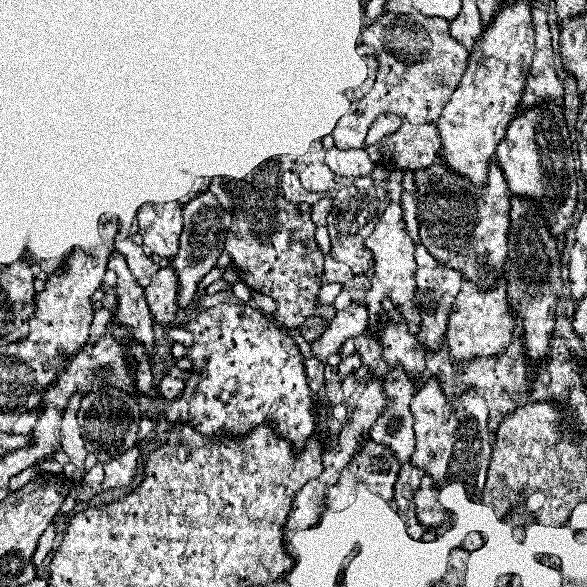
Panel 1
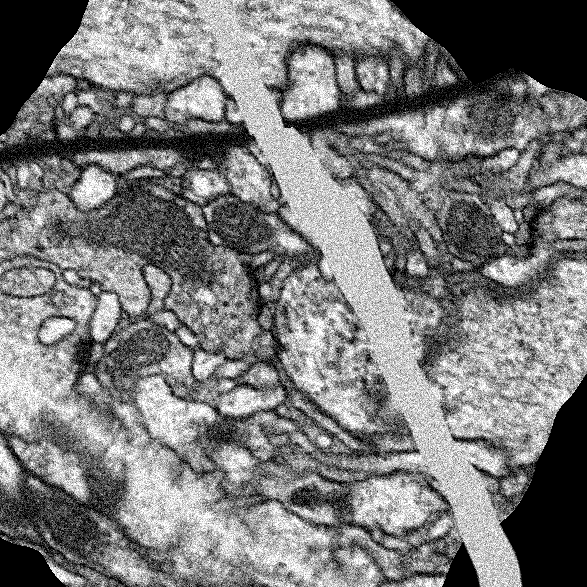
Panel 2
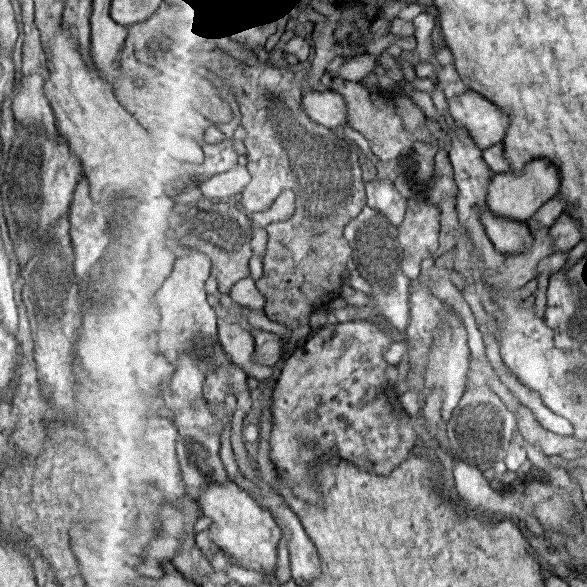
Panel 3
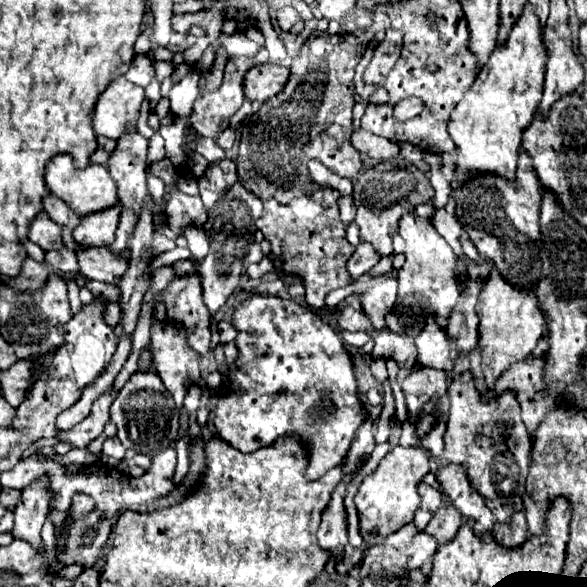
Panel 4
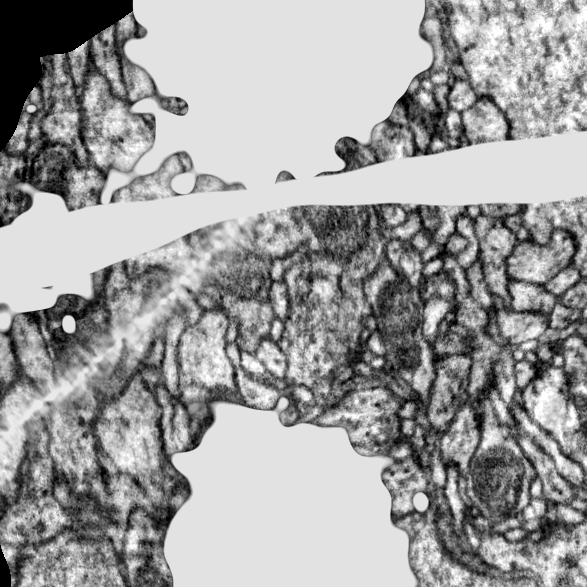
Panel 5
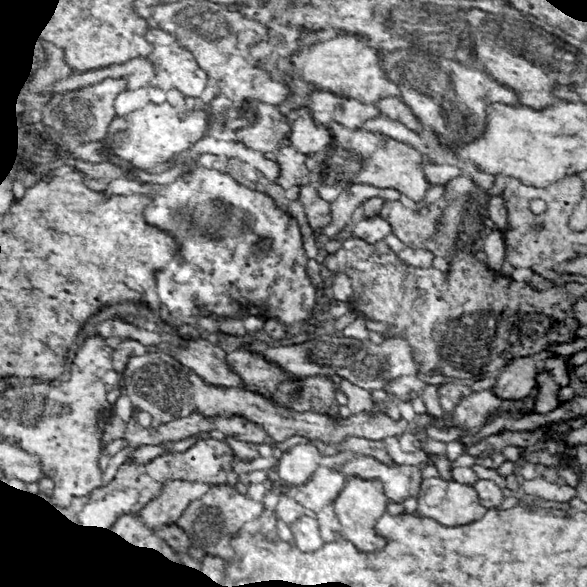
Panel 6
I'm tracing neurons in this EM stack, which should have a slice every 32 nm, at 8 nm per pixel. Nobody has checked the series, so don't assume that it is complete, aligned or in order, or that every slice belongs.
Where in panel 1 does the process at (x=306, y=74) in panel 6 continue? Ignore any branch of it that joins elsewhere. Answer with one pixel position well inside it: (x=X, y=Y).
(x=482, y=325)

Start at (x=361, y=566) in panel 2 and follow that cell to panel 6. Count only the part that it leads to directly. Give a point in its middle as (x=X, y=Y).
(x=174, y=65)

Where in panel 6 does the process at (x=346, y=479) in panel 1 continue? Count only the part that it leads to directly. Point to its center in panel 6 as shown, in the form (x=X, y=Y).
(x=145, y=136)

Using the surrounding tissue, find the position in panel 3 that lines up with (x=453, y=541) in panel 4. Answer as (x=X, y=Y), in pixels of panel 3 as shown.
(x=187, y=586)

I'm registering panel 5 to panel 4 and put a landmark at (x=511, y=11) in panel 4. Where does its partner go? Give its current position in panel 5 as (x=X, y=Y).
(x=106, y=61)

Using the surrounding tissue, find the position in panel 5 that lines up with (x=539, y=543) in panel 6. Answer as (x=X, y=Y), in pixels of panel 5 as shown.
(x=487, y=34)

